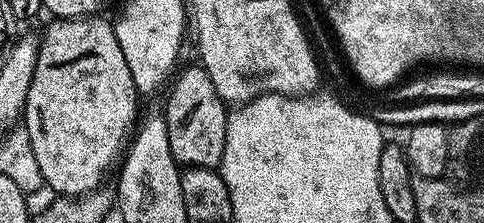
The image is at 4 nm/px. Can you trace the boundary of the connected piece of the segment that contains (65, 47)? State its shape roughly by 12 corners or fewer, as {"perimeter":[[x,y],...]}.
{"perimeter":[[57,18],[23,127],[44,187],[98,191],[139,120],[105,18]]}

